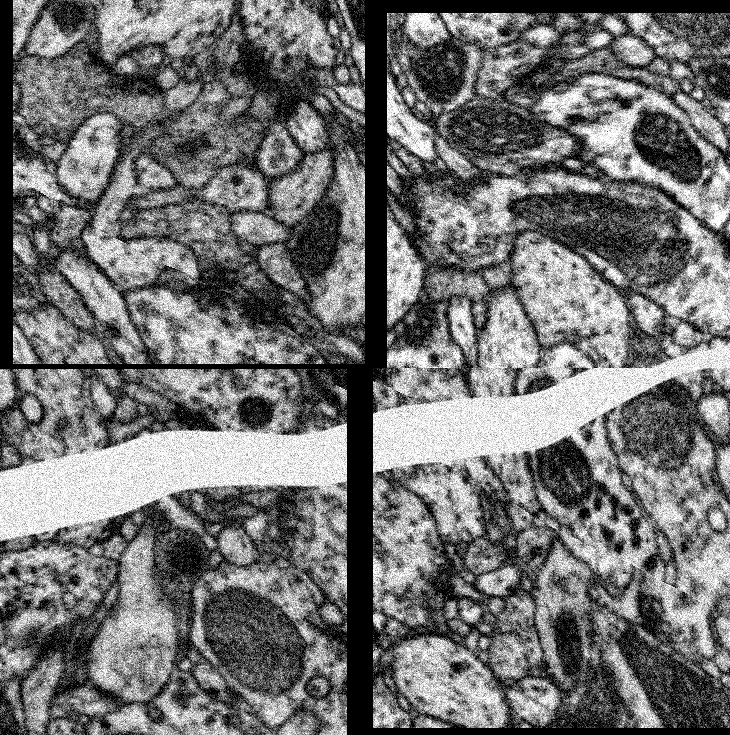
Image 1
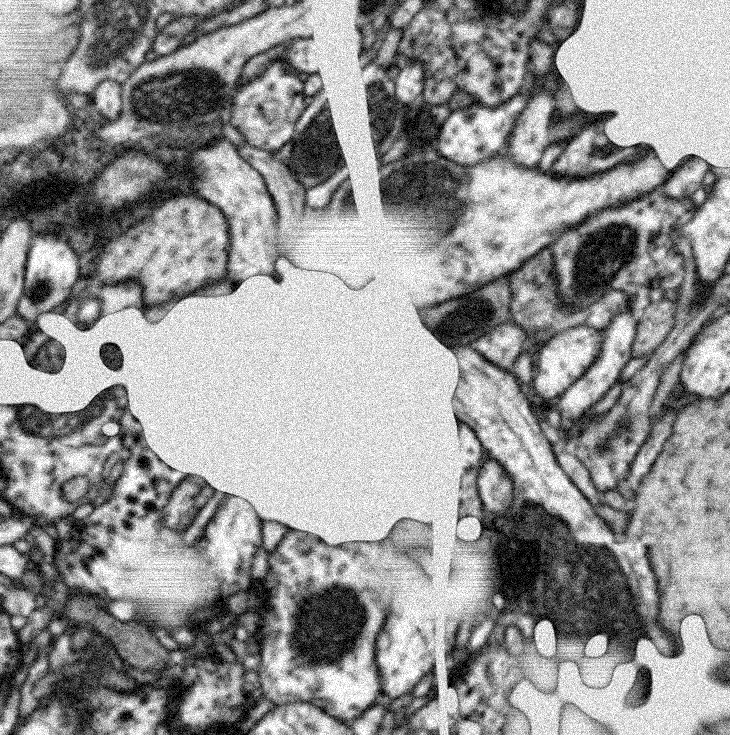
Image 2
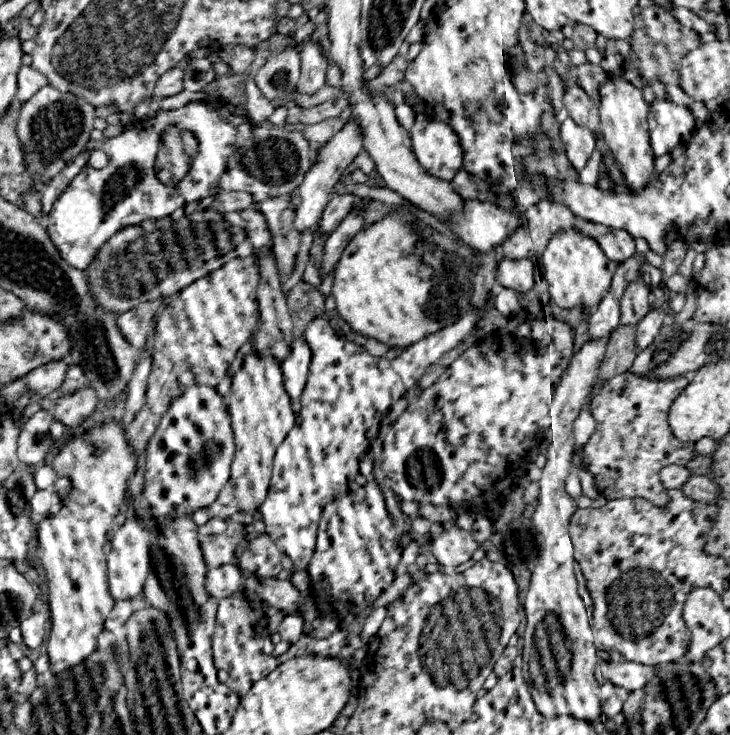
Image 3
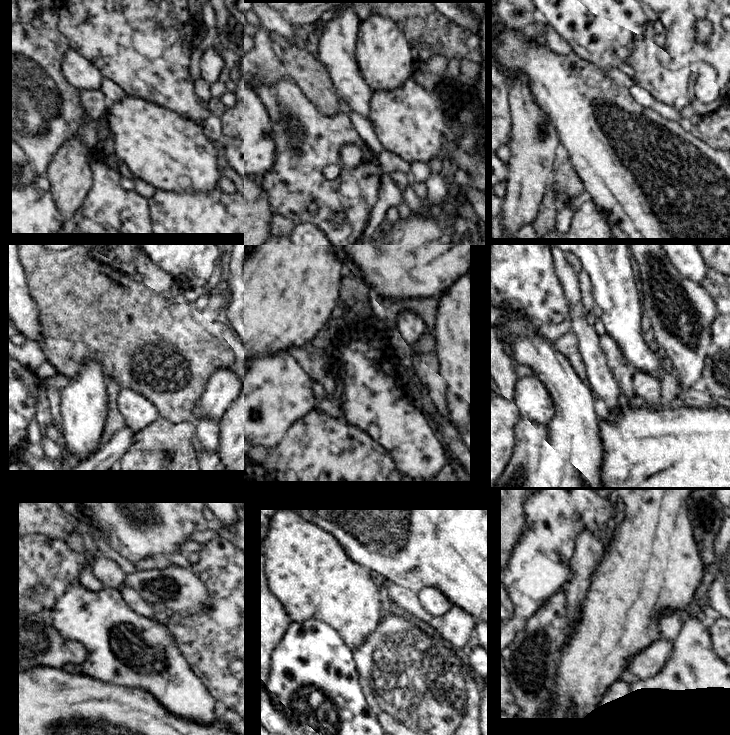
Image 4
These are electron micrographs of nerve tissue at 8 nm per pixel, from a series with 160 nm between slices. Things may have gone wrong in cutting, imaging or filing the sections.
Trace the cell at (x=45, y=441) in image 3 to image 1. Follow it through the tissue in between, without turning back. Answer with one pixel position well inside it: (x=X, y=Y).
(x=716, y=408)

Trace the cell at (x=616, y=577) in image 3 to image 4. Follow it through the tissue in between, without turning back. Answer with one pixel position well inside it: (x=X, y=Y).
(x=540, y=565)

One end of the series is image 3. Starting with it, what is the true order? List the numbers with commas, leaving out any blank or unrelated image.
3, 1, 4, 2

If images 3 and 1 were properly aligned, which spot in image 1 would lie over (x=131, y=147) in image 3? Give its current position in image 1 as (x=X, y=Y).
(x=669, y=119)

